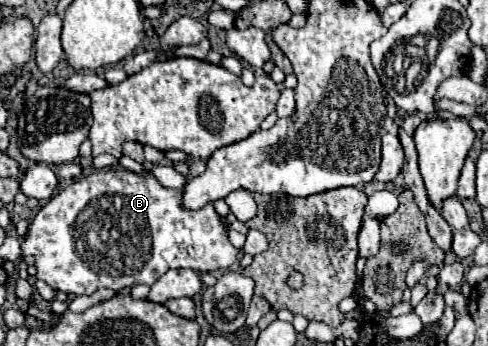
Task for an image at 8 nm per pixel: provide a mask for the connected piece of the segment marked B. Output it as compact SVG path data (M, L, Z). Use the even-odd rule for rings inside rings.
M112 165L112 167L106 167L106 169L100 169L92 175L86 175L86 177L78 177L74 179L70 185L62 187L56 195L50 197L50 201L36 213L36 217L32 219L30 227L28 227L28 233L26 237L22 239L22 257L26 255L34 255L36 259L36 277L42 279L44 283L48 283L54 291L62 291L66 295L92 295L94 291L98 289L112 289L112 291L120 291L124 287L134 287L134 285L152 285L158 277L162 277L168 269L194 269L194 271L226 271L232 263L238 261L238 253L242 249L236 249L230 239L228 239L228 233L230 229L226 229L222 225L222 217L216 213L214 205L204 205L202 209L198 211L190 211L190 209L182 209L182 191L180 189L168 189L164 185L158 183L158 179L152 175L152 173L132 173L128 169L122 169L118 165Z

